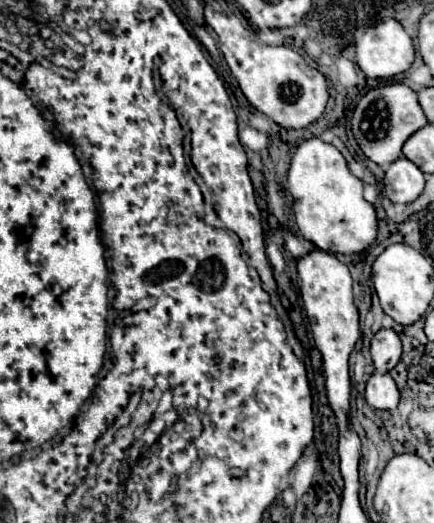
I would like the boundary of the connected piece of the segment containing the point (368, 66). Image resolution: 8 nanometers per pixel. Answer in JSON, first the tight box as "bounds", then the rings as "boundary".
{"bounds":[355,18,415,78],"boundary":[[[387,18],[381,24],[367,28],[365,34],[357,40],[355,50],[357,50],[357,66],[363,70],[363,74],[367,78],[397,76],[397,74],[409,70],[409,66],[413,64],[413,58],[415,58],[413,40],[395,18]]]}

